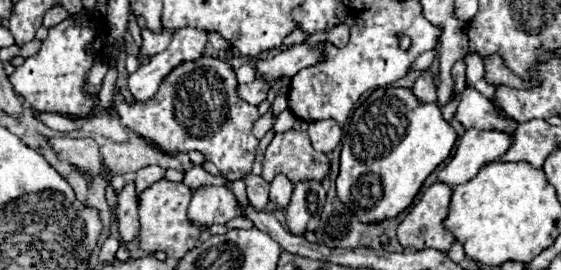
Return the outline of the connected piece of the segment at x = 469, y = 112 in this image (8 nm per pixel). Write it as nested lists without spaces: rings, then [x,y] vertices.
[[[466,88],[456,110],[456,118],[464,128],[476,130],[500,130],[514,136],[518,122],[512,120],[504,110],[496,108],[492,100],[480,96],[476,88]]]

